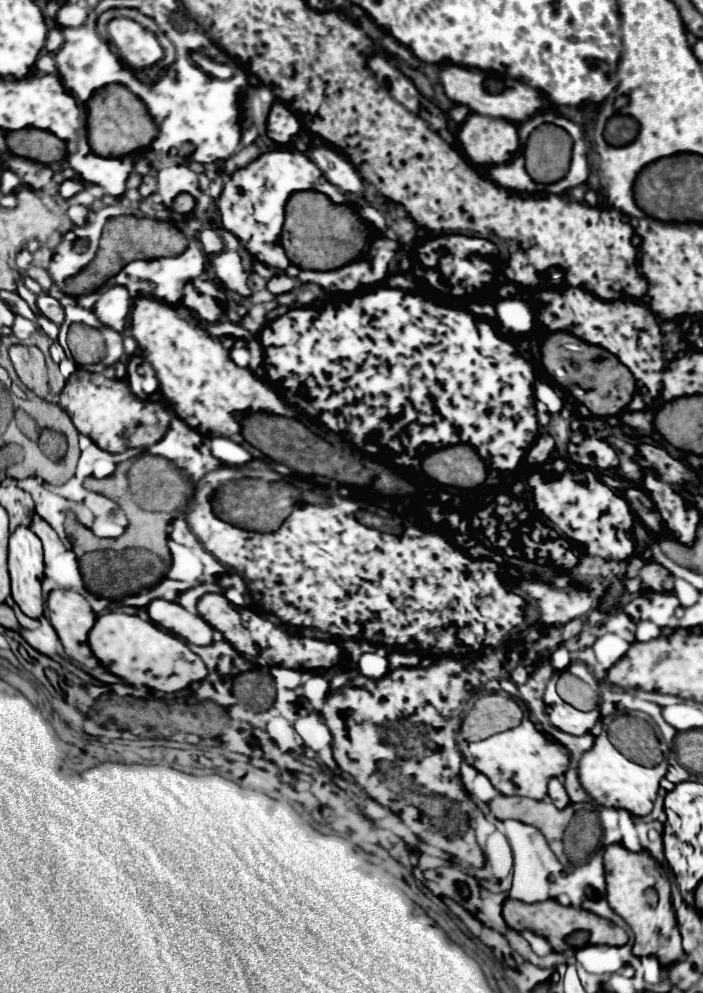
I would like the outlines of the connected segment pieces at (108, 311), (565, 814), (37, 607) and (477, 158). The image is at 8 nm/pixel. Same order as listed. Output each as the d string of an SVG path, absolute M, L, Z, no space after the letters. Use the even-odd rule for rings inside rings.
M116 285L116 287L104 291L92 311L102 325L106 325L118 333L124 333L124 329L128 327L130 311L132 311L132 301L130 301L128 289Z
M496 795L490 801L490 813L496 819L516 819L528 825L538 827L544 837L548 839L548 844L554 854L564 867L572 867L567 861L563 849L564 829L568 821L574 815L574 807L568 805L566 809L558 809L550 799L528 799L528 797L506 797L506 795Z
M18 527L10 535L10 547L8 547L8 569L12 579L12 597L18 603L18 607L28 617L42 617L44 613L44 597L42 597L42 579L44 579L44 555L42 555L42 541L30 527Z
M478 113L468 115L457 138L476 165L502 165L518 149L518 131L510 121Z

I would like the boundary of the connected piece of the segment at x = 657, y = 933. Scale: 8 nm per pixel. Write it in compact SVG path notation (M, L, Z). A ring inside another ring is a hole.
M614 843L614 845L608 845L604 849L604 869L606 869L606 881L608 881L608 903L630 925L630 929L634 931L634 947L632 947L632 953L636 957L656 955L660 947L666 947L666 943L670 939L670 931L677 926L671 901L671 884L664 868L658 861L654 861L654 857L648 851L634 853L634 851L626 851L626 847L622 847L620 843ZM648 887L654 887L658 891L659 901L656 907L651 907L644 901L644 891Z

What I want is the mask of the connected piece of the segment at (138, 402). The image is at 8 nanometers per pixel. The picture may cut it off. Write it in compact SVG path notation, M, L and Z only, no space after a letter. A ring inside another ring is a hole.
M78 369L66 381L66 387L60 393L60 407L70 415L82 435L90 437L100 449L110 453L126 451L130 447L146 447L146 427L150 427L148 433L156 439L164 435L164 425L168 429L168 411L160 403L138 399L128 383L120 379L108 379L84 369ZM162 417L166 421L162 421Z

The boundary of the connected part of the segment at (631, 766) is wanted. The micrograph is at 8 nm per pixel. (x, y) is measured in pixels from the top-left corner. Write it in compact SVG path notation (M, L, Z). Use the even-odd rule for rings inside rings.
M606 729L596 737L594 747L582 755L578 761L578 773L580 773L580 783L586 789L586 793L604 807L616 807L616 809L626 809L632 815L644 817L652 811L656 793L660 789L660 779L668 771L668 761L662 761L656 767L642 767L630 759L626 759L608 739Z

